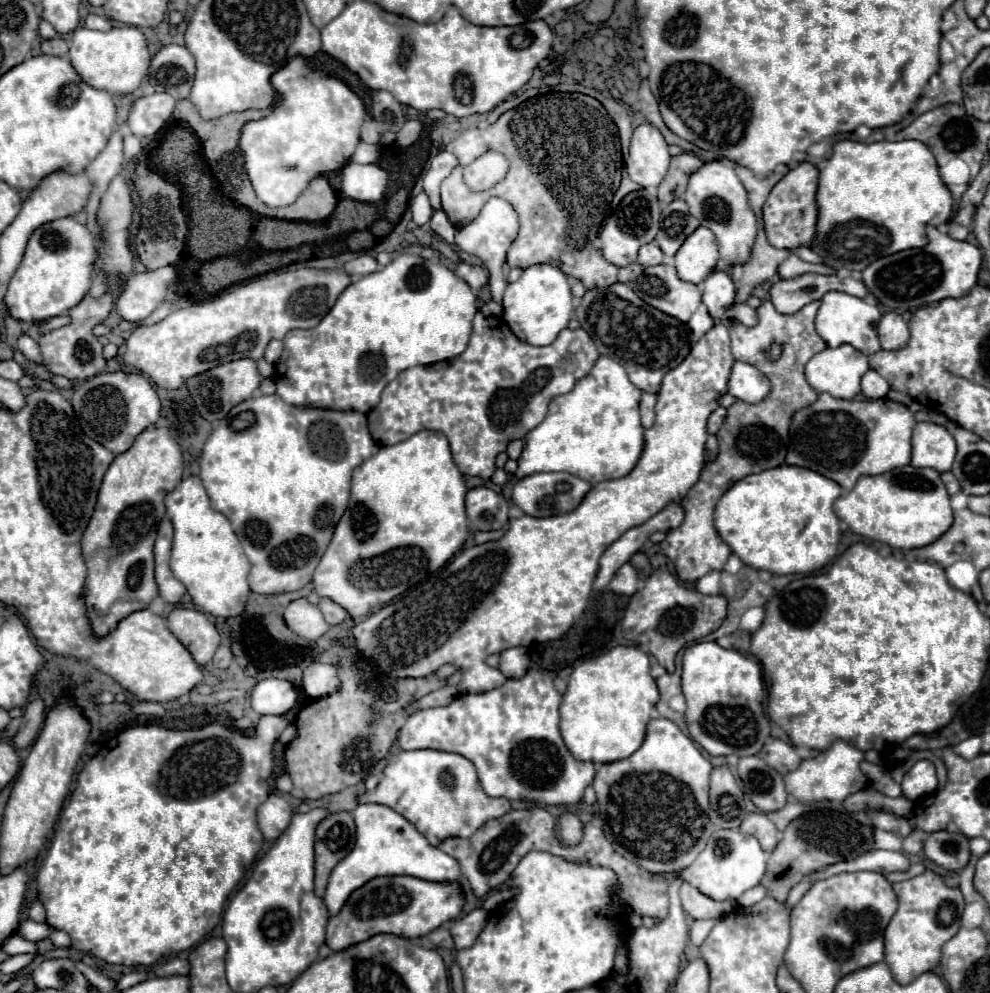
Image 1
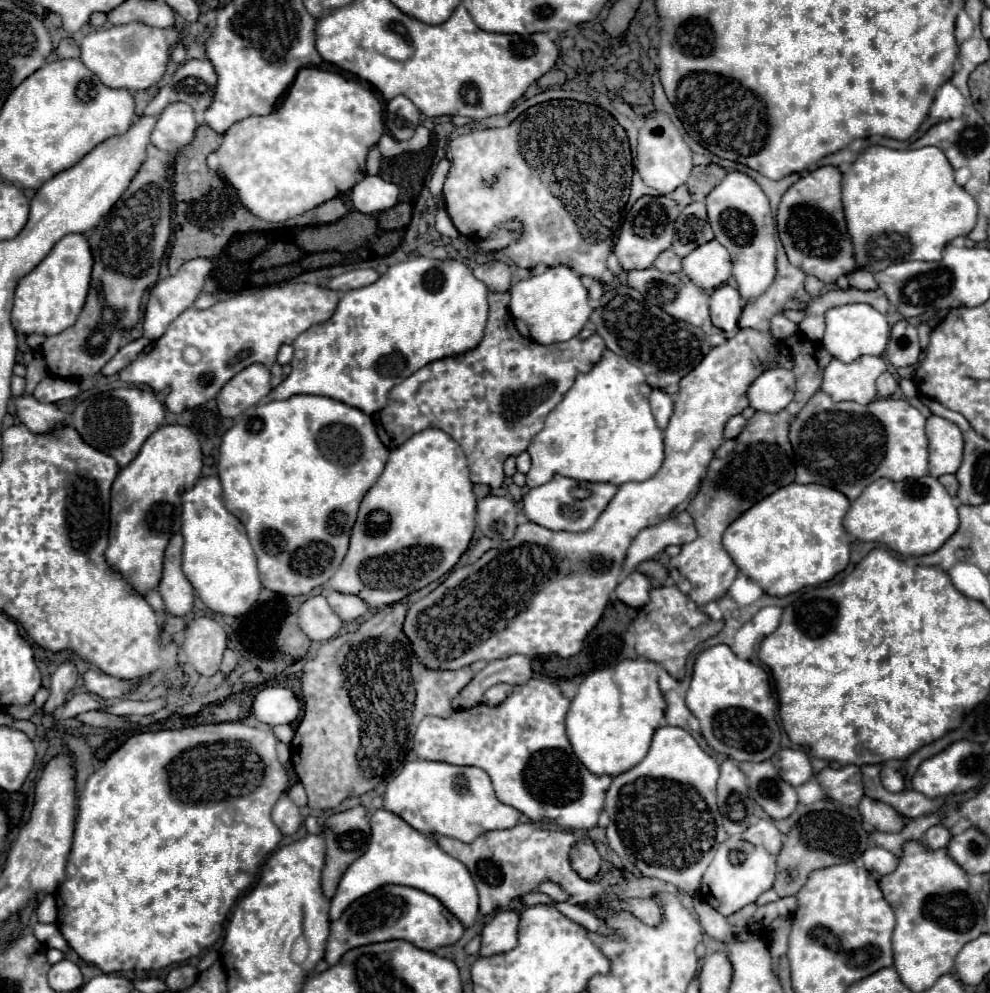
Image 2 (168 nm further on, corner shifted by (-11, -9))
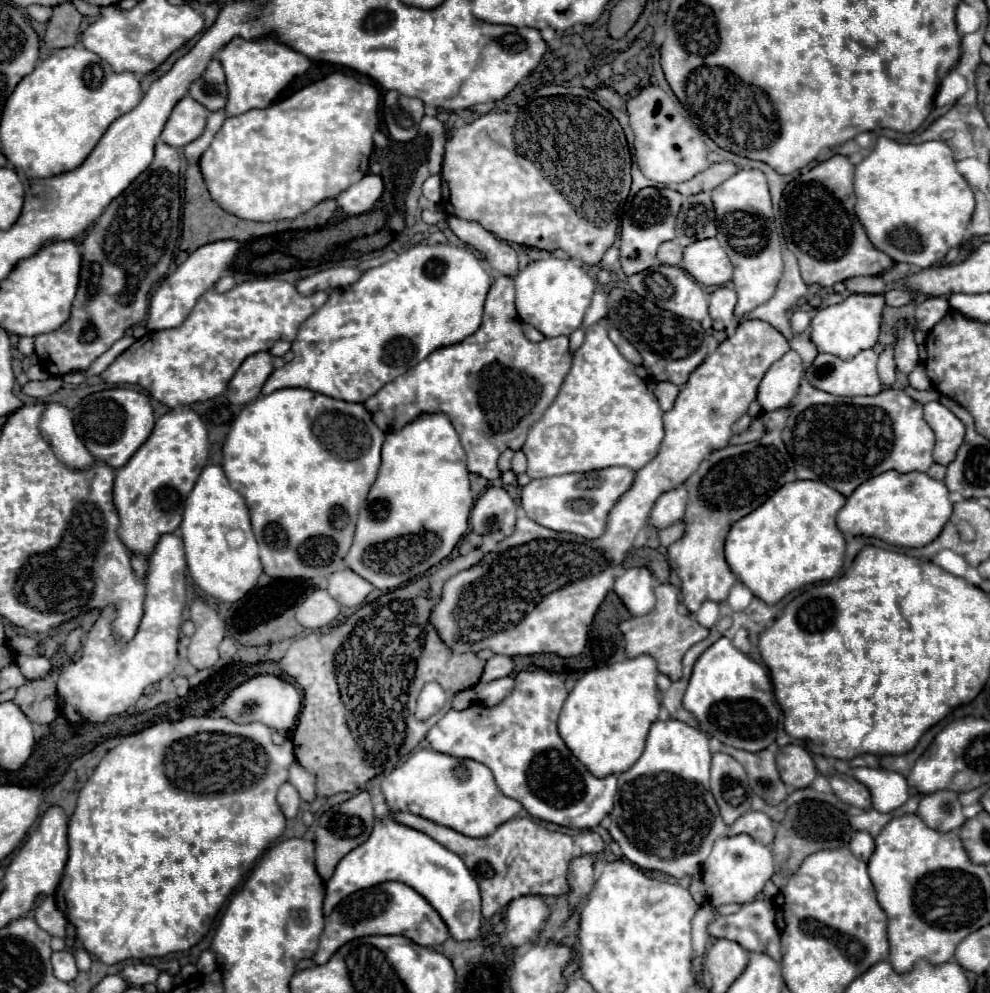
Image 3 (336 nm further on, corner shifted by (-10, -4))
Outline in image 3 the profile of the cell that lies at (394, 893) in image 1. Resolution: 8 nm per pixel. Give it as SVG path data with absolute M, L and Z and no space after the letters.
M384 882L350 894L334 908L334 912L326 918L326 926L320 936L320 946L312 960L316 964L326 964L342 944L370 934L402 934L420 946L430 948L450 938L448 926L424 896L420 896L414 888L402 882Z

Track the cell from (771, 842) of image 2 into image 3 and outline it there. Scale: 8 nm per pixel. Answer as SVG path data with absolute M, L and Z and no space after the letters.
M748 812L746 816L742 816L742 820L738 820L738 824L732 826L730 834L748 834L754 840L762 842L762 844L772 844L774 840L774 822L764 814L764 812Z

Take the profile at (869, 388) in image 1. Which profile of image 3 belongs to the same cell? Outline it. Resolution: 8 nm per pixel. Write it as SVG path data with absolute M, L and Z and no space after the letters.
M888 346L878 360L878 376L884 386L892 386L896 380L896 364L894 364L894 350Z

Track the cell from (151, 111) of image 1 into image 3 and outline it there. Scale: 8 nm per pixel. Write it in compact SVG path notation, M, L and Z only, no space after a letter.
M184 96L172 110L160 140L174 146L174 148L184 148L186 144L190 144L192 140L196 140L204 126L206 126L206 108L202 108L202 104L198 104L192 96Z

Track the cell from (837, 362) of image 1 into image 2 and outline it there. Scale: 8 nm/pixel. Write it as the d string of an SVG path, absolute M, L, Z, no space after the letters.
M863 355L849 365L831 359L823 369L821 389L833 401L855 401L867 405L877 397L875 381L885 369L885 361L873 355Z

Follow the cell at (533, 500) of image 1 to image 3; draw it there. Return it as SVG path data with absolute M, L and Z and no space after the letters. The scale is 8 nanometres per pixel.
M618 466L584 474L562 474L532 480L528 486L522 488L522 508L528 518L550 530L570 532L584 538L598 538L604 532L610 508L630 488L632 480L634 472Z

